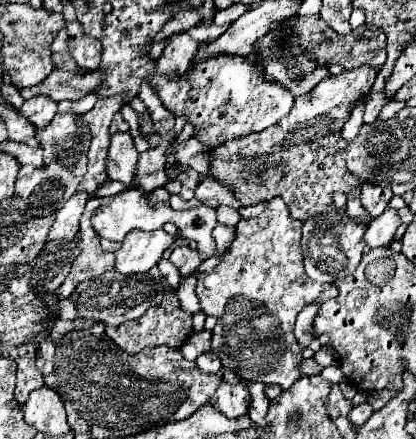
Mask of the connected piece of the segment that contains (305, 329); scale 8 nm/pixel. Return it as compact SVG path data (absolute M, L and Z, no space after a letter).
M309 304L301 310L301 314L297 316L297 324L295 324L295 334L301 342L301 346L309 346L309 342L315 338L315 330L313 330L313 318L319 310L319 304Z

